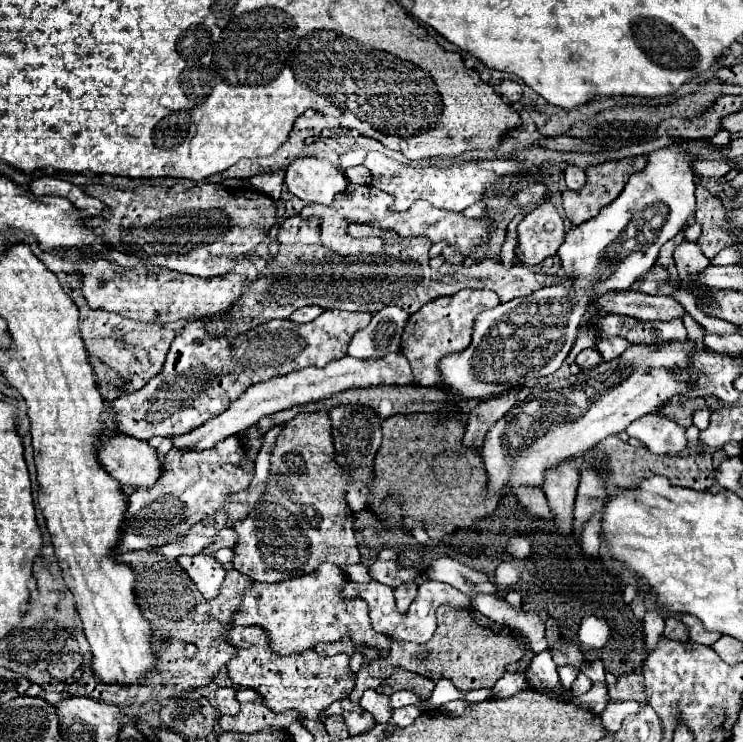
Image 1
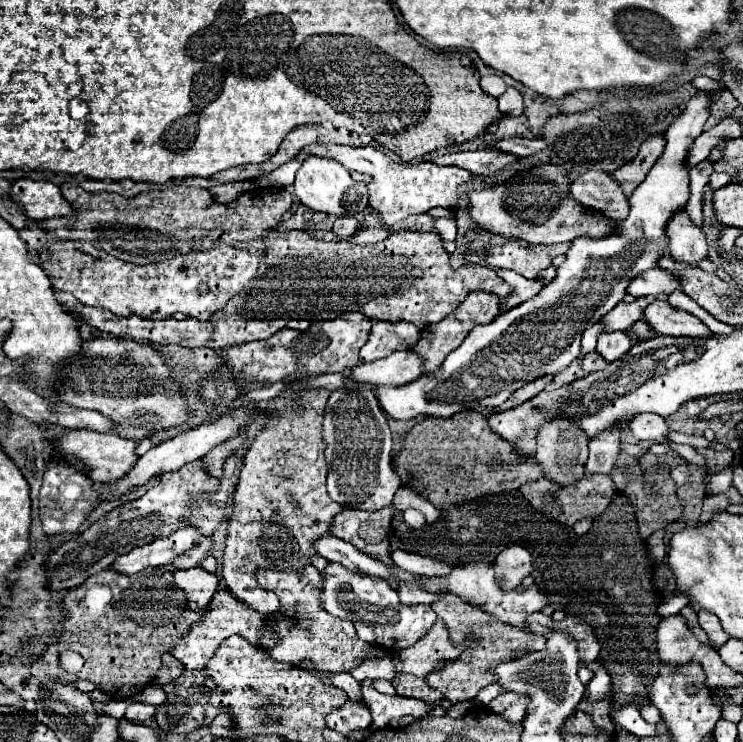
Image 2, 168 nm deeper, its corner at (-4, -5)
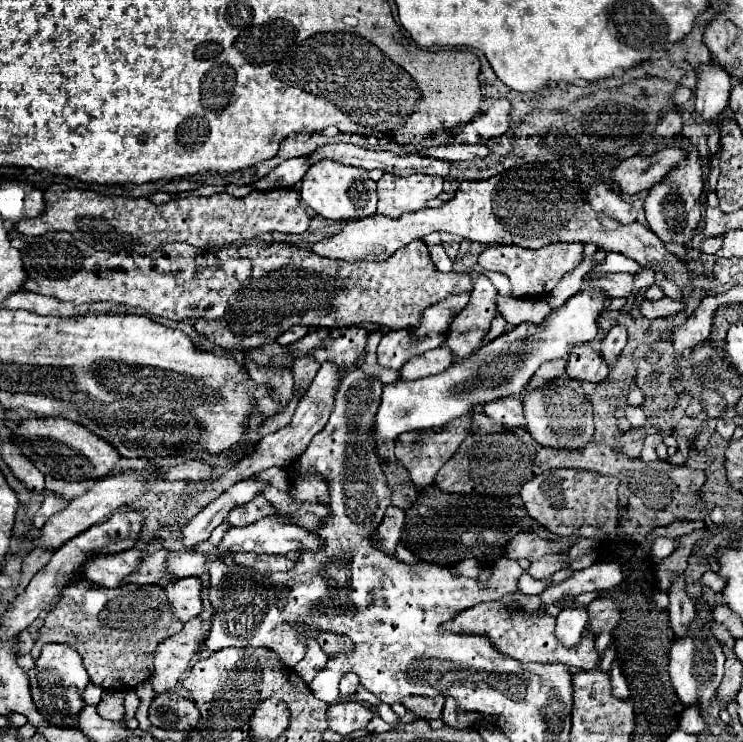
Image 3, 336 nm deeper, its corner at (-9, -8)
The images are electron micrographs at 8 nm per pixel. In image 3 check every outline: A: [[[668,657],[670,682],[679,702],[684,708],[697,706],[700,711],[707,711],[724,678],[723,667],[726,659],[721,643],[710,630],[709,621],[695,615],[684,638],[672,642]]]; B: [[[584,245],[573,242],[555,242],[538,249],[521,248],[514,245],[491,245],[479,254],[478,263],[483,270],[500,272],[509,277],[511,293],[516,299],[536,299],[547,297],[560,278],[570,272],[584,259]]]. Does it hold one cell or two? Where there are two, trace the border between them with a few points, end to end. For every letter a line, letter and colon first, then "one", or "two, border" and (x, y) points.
A: one
B: one

